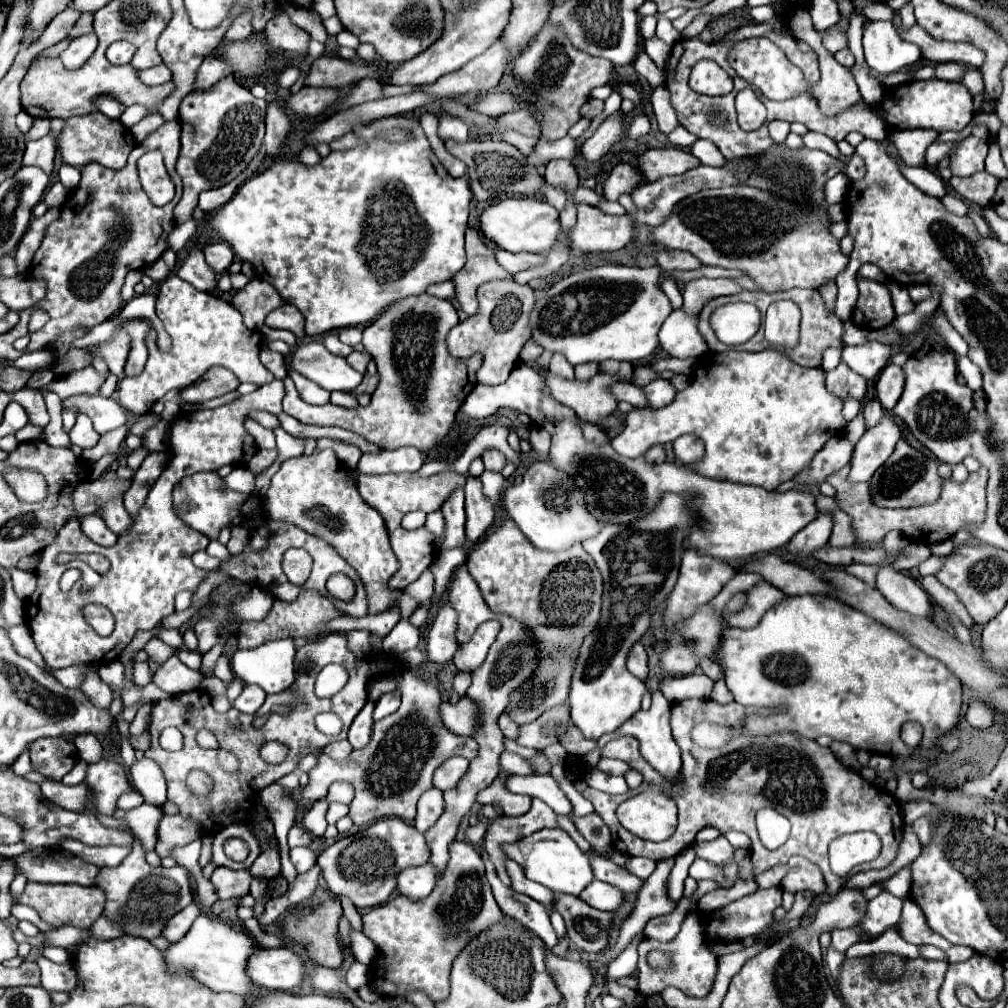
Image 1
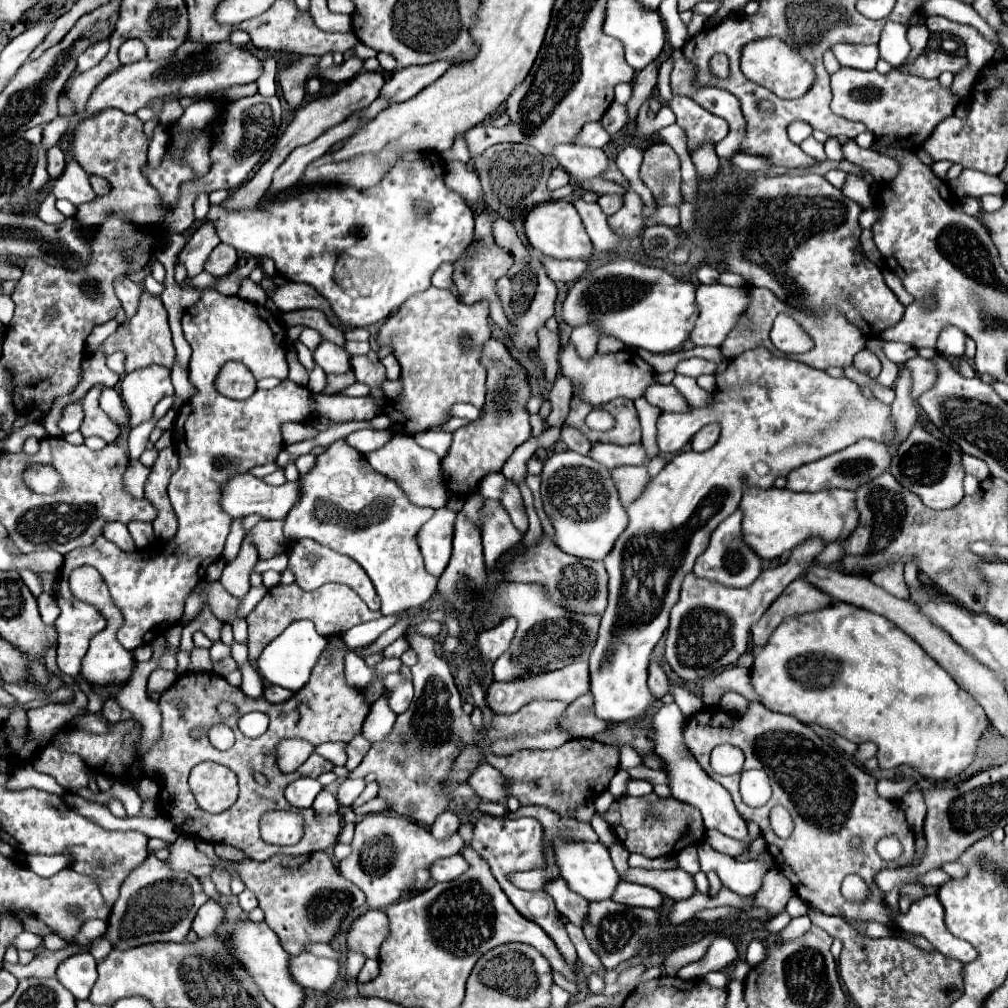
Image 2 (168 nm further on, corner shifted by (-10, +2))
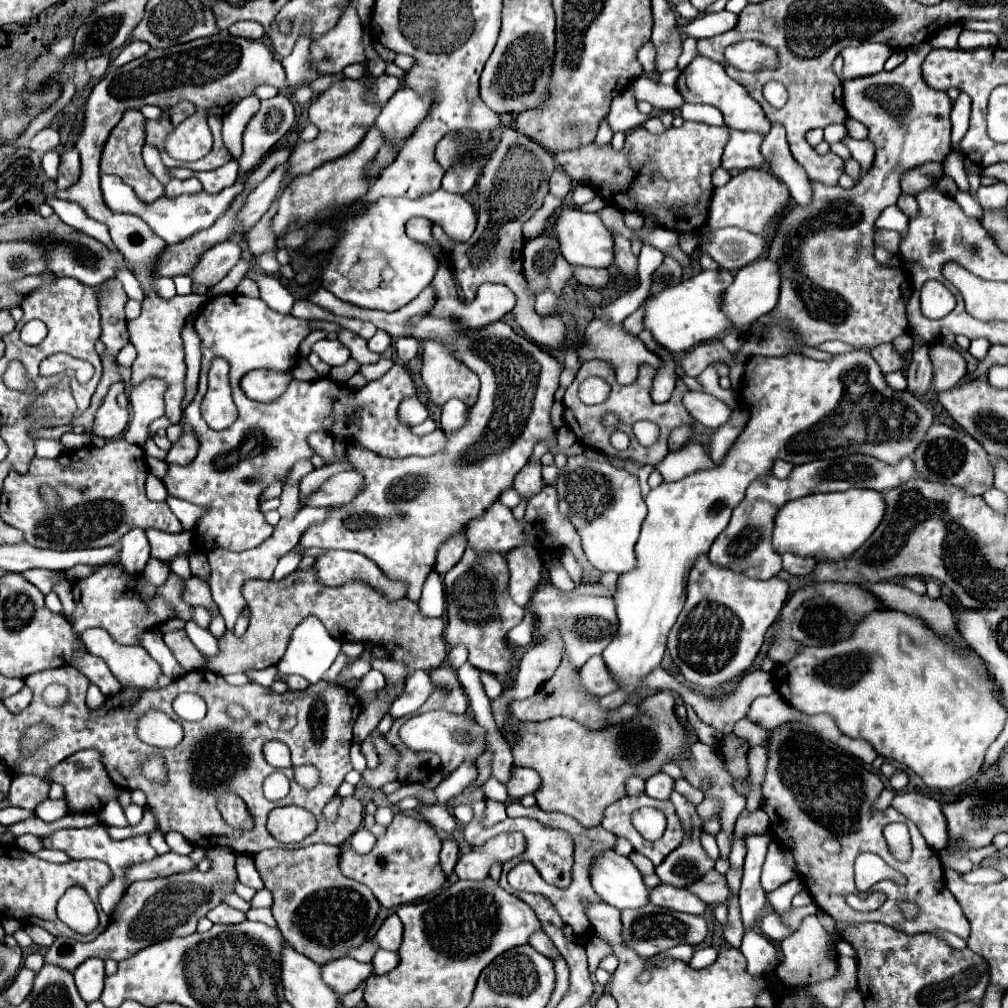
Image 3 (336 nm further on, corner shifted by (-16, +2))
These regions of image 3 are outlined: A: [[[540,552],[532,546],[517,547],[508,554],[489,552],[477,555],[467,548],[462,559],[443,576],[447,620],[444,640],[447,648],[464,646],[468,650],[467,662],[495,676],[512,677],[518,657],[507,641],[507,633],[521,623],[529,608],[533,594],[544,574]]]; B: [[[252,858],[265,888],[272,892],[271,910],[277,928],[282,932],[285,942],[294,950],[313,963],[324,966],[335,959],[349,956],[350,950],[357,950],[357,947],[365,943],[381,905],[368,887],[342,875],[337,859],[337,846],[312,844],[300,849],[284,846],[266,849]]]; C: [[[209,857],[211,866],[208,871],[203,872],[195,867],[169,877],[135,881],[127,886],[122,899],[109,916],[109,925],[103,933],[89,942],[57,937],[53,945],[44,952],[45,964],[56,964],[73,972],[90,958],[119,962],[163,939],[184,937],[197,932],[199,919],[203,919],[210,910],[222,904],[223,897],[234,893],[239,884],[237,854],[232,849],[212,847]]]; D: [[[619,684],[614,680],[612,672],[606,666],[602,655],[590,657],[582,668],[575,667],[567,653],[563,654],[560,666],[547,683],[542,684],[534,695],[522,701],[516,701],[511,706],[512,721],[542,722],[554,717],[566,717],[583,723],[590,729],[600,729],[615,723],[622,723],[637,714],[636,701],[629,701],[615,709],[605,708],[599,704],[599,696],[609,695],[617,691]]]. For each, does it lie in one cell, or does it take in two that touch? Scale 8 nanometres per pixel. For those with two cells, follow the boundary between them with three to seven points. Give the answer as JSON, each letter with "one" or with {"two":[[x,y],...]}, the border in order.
{"A":{"two":[[505,556],[504,560],[509,570],[508,594],[525,609]]},"B":"one","C":"one","D":{"two":[[580,668],[578,682],[588,692],[598,696]]}}

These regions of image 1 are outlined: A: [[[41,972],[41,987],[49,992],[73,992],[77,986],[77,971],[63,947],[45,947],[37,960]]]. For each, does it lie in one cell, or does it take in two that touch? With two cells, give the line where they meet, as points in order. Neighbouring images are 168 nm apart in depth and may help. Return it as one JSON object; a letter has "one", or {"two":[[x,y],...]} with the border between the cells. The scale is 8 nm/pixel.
{"A":{"two":[[42,956],[60,964],[71,961]]}}

